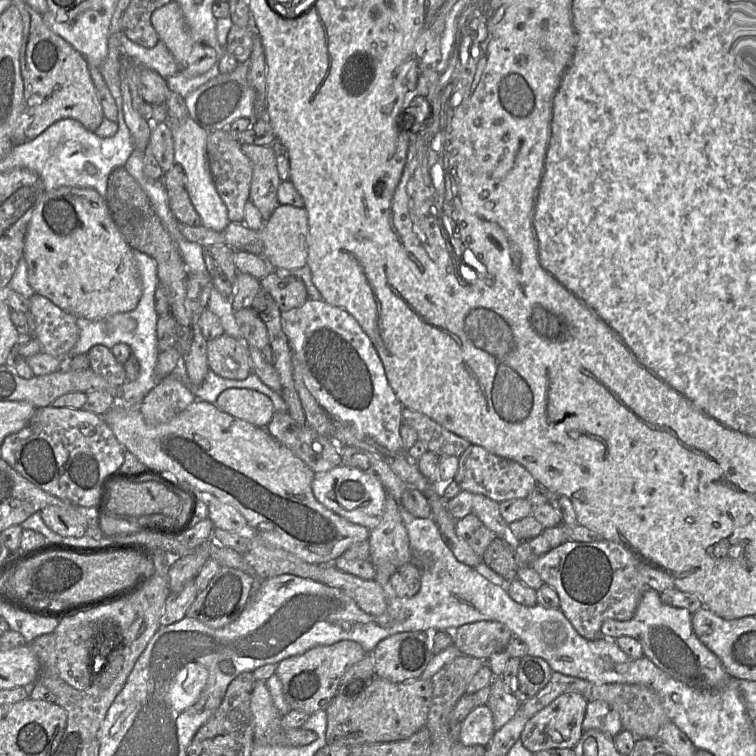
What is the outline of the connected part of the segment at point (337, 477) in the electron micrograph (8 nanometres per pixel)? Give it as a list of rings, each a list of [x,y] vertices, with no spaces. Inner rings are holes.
[[[346,465],[316,473],[312,482],[312,492],[326,508],[352,523],[365,526],[370,531],[381,523],[388,495],[382,482],[375,475]]]

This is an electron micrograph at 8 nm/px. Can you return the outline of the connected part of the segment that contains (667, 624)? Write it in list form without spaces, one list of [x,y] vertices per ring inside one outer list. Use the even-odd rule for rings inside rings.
[[[647,588],[631,619],[607,619],[602,624],[601,633],[609,639],[621,636],[636,639],[642,646],[644,656],[672,678],[689,687],[706,690],[721,688],[731,676],[719,658],[696,636],[691,617],[692,614],[687,609],[664,604],[656,590]]]

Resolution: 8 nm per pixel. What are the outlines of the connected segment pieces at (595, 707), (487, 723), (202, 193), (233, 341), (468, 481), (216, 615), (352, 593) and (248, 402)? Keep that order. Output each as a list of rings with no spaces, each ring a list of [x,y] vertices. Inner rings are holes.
[[[602,700],[588,701],[582,730],[592,729],[599,730],[614,738],[623,730],[618,711]]]
[[[487,705],[475,707],[461,723],[459,741],[465,746],[489,746],[495,733],[493,715]]]
[[[187,116],[178,125],[170,125],[174,140],[174,162],[184,169],[186,174],[186,191],[195,210],[200,216],[203,226],[214,231],[223,231],[230,220],[226,205],[220,198],[212,178],[207,158],[208,132]]]
[[[224,334],[207,341],[207,361],[209,368],[217,375],[244,380],[252,372],[253,366],[249,346],[244,340]]]
[[[471,444],[459,457],[454,480],[462,490],[484,495],[498,503],[527,498],[537,483],[532,474],[520,463],[492,454],[475,444]]]
[[[221,566],[207,586],[198,592],[186,615],[212,628],[224,627],[237,619],[245,608],[251,597],[253,583],[253,576],[239,569]]]
[[[328,564],[325,566],[323,583],[345,593],[368,614],[382,615],[387,609],[385,592],[374,579],[364,580],[338,570],[334,564]]]
[[[229,388],[221,392],[216,406],[223,412],[254,426],[265,428],[275,414],[270,398],[256,390]]]

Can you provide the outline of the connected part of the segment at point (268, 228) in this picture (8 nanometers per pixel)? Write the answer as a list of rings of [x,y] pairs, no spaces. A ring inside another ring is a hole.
[[[279,204],[262,228],[263,257],[271,270],[293,273],[307,264],[308,215],[305,208]]]

